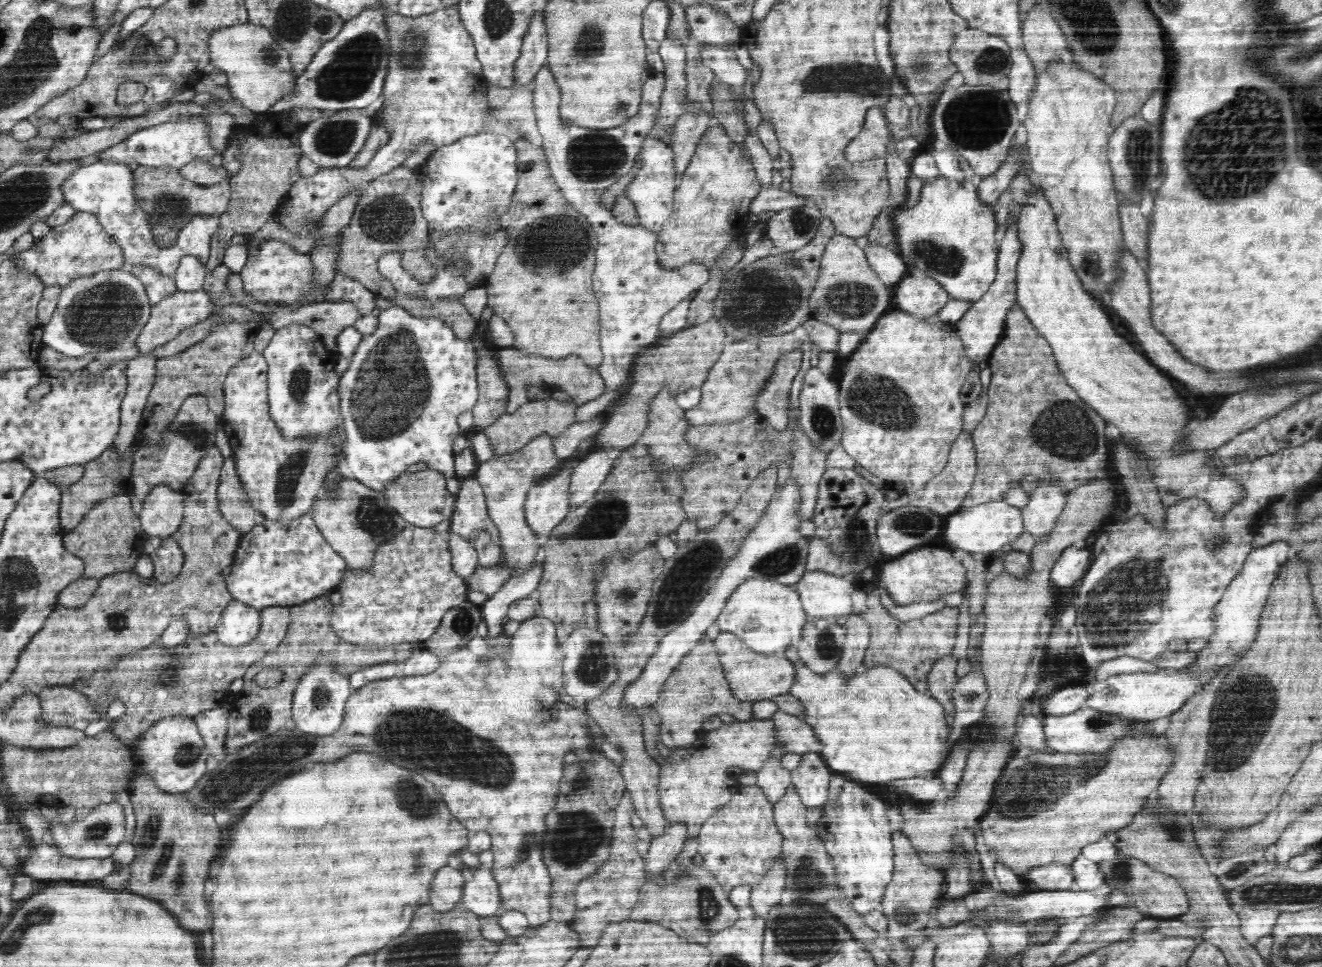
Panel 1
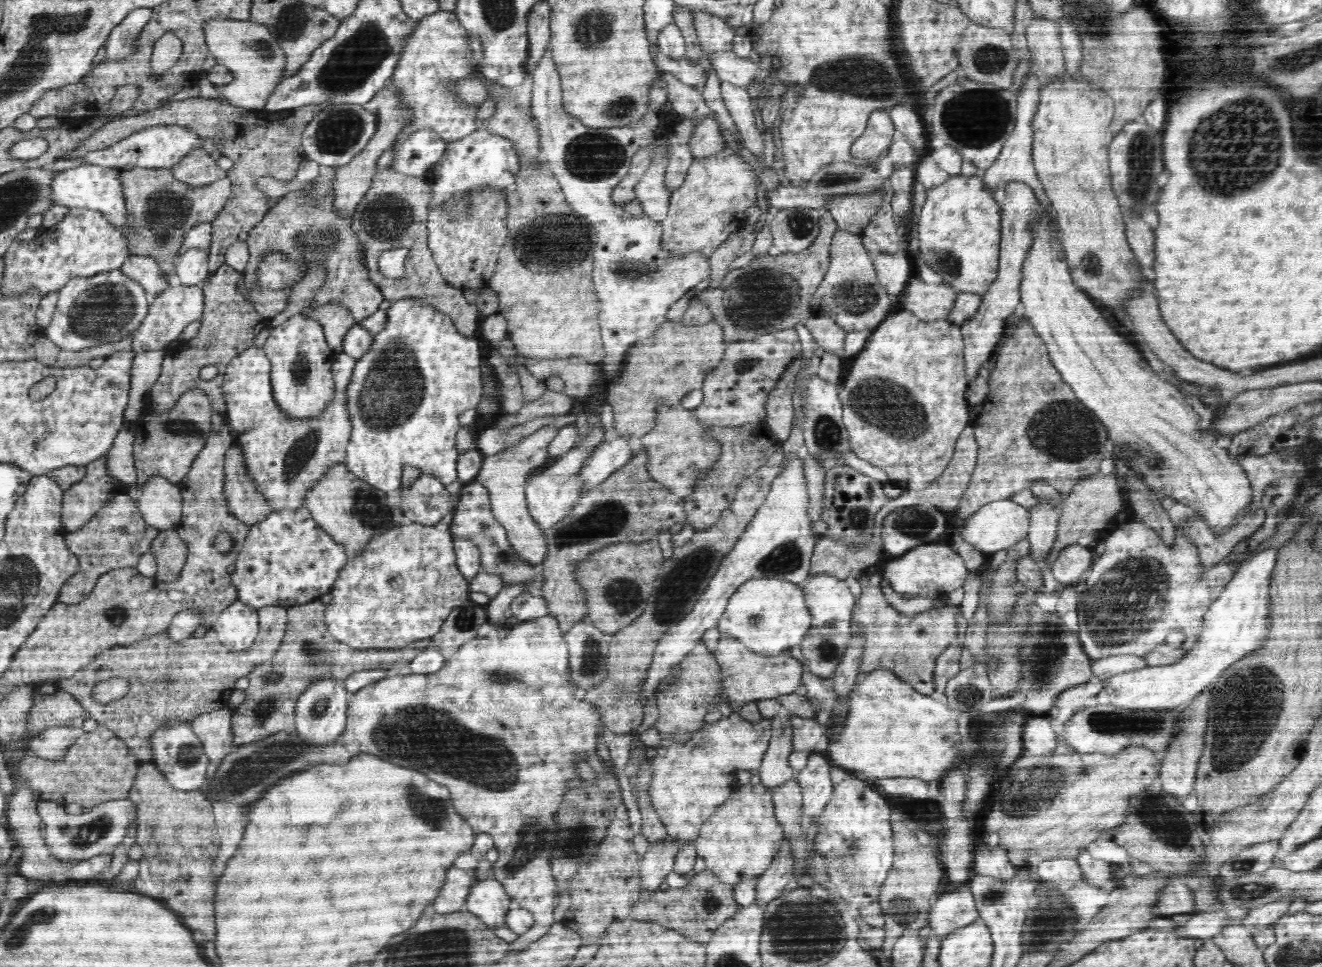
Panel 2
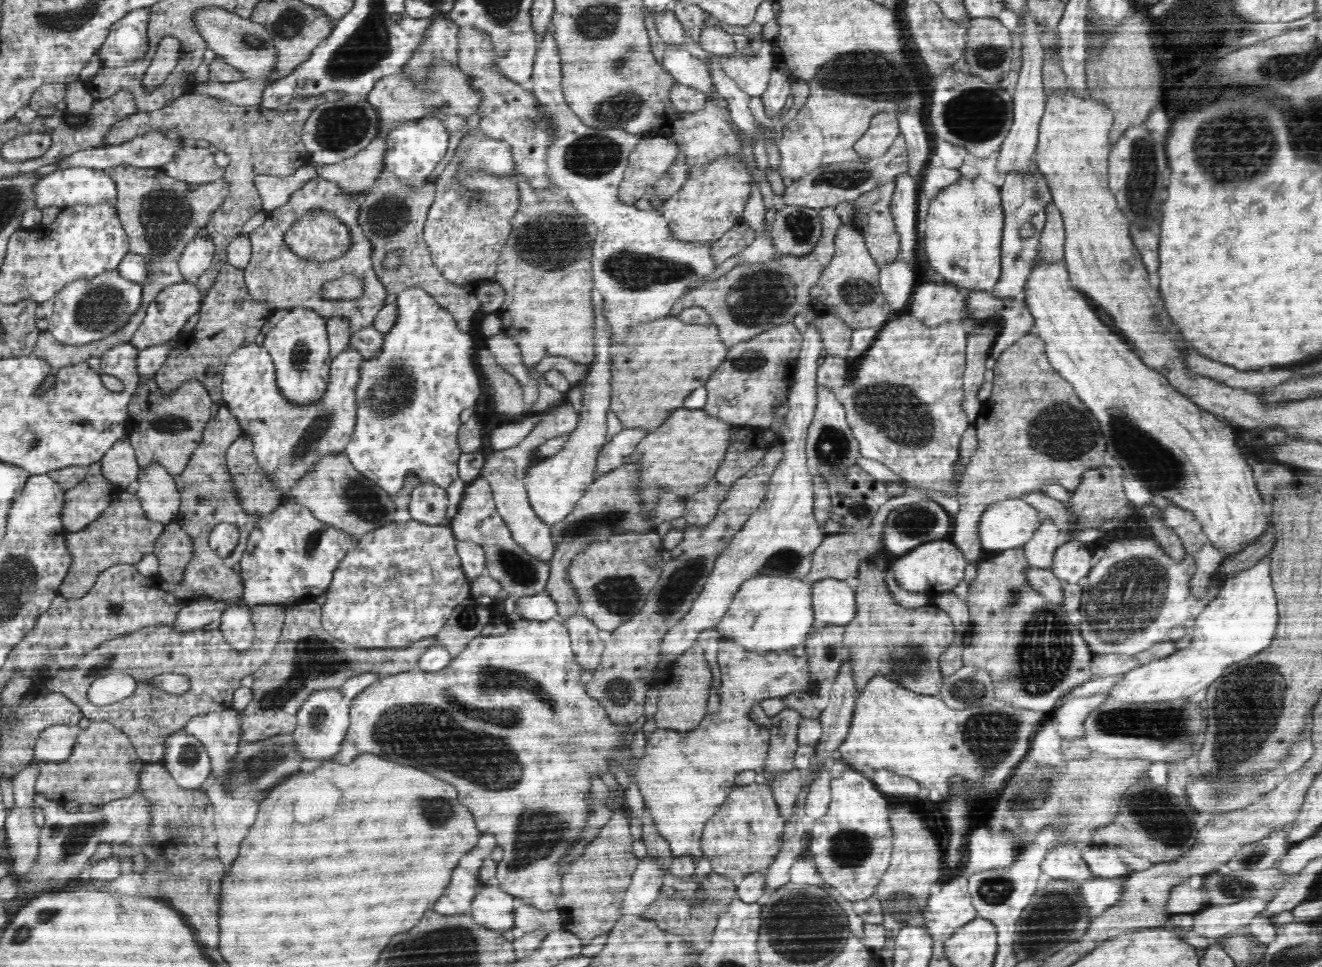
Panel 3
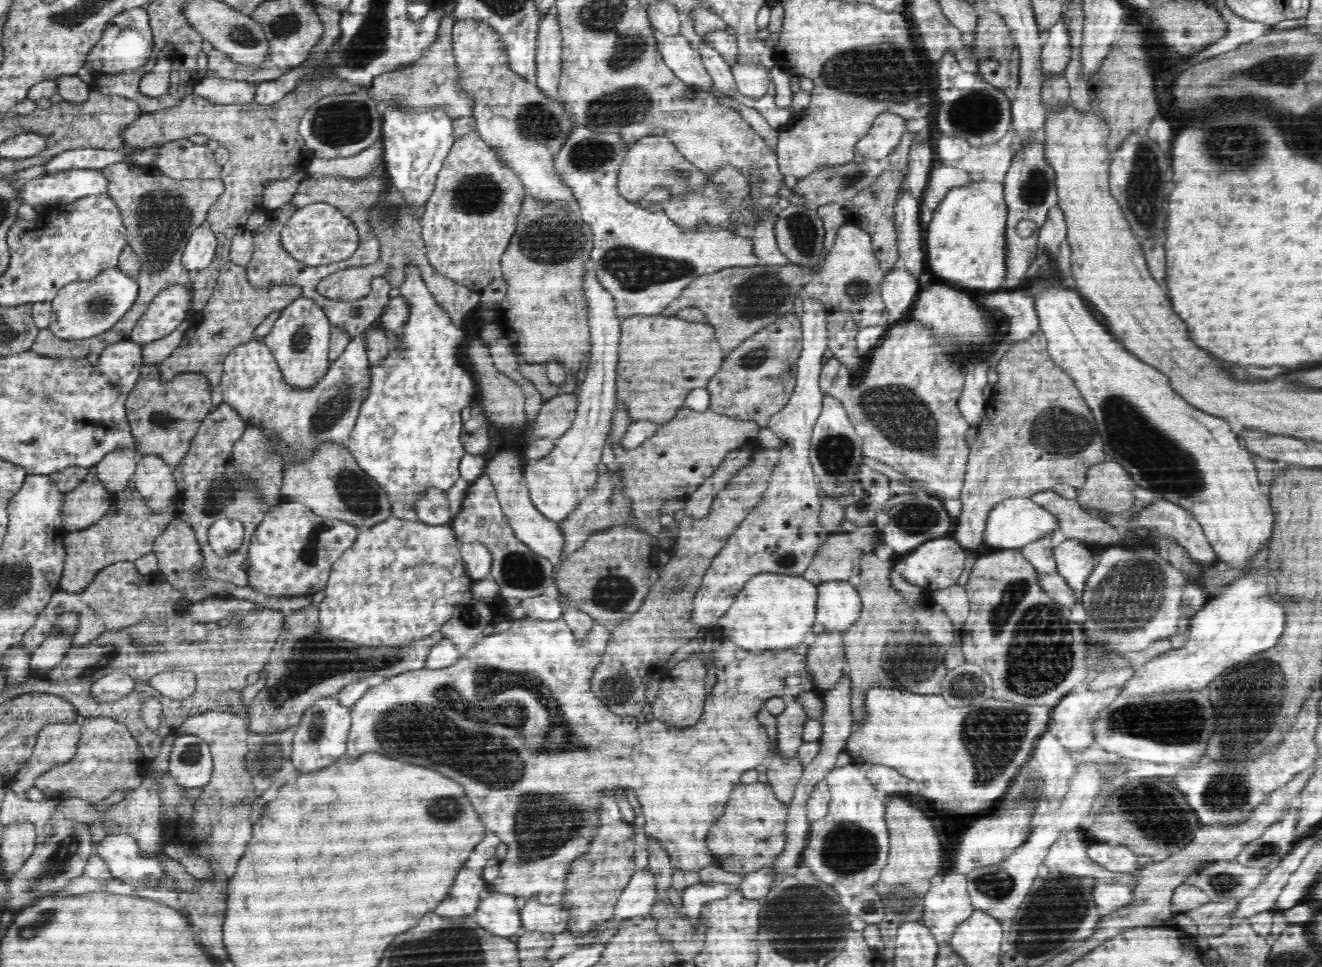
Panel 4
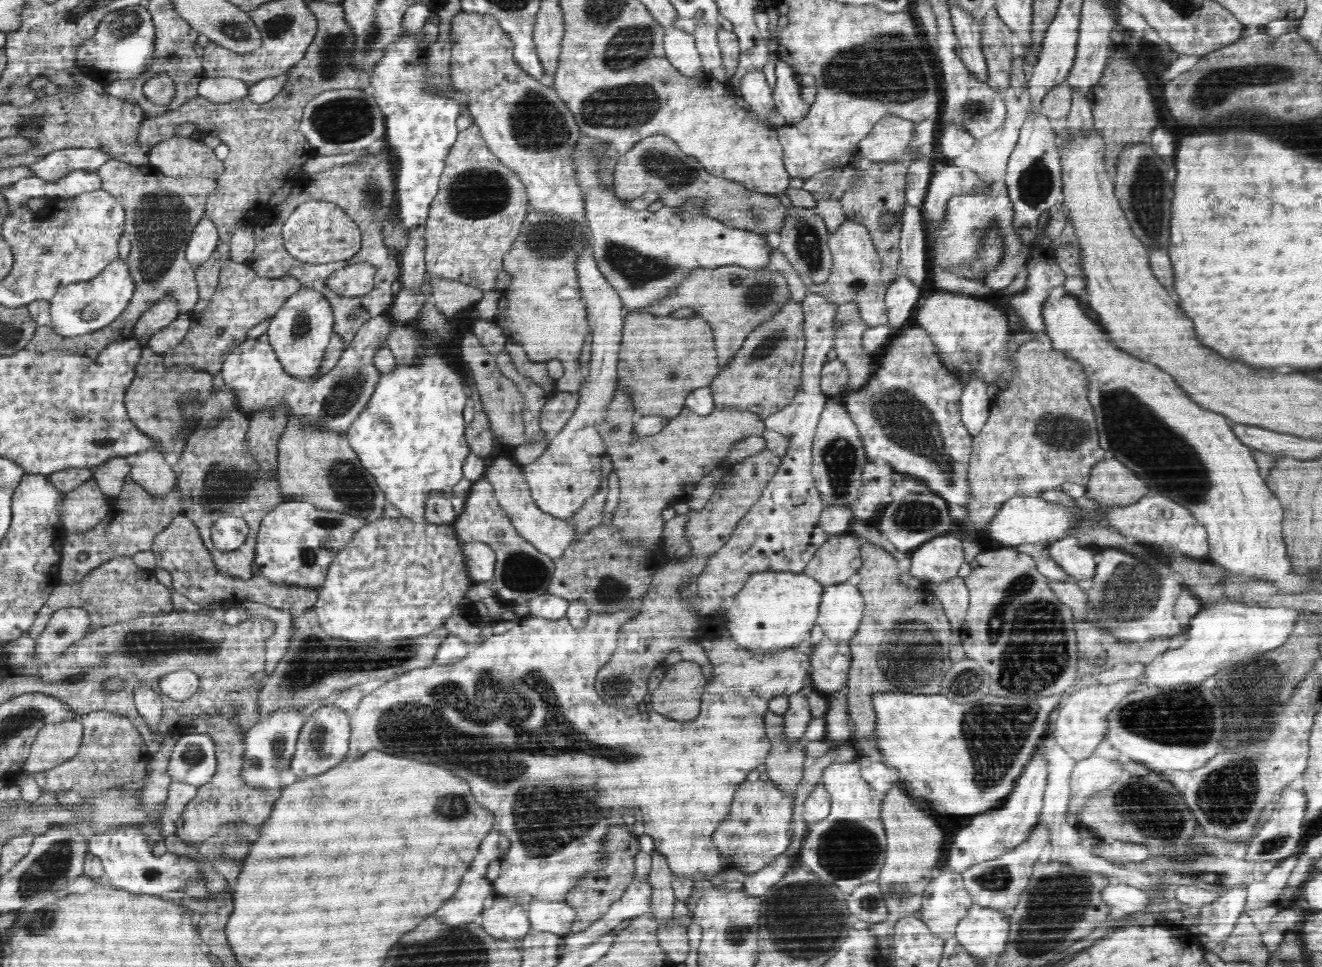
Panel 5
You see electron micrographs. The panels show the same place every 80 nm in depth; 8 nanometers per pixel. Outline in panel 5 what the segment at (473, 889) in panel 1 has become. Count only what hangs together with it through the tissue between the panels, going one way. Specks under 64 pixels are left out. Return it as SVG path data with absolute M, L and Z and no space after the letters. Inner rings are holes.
M493 896L478 922L494 938L522 938L530 932L526 912L512 904L510 897Z

